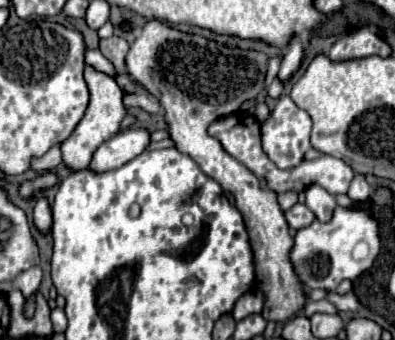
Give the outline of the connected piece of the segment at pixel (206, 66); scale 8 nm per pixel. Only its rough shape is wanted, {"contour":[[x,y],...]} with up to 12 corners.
{"contour":[[156,19],[126,55],[184,155],[234,195],[266,319],[306,305],[276,193],[208,135],[268,57]]}

